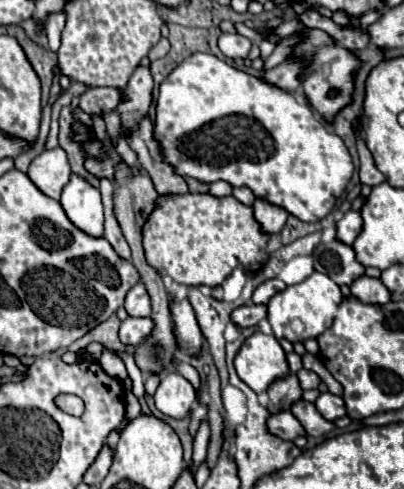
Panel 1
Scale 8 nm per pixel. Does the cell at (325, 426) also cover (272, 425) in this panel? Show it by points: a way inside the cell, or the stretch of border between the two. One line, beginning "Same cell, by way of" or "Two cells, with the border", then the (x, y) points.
Two cells, with the border (290, 410), (291, 413), (293, 413), (293, 415), (299, 420), (299, 423), (301, 423), (301, 425), (305, 428), (306, 435)

